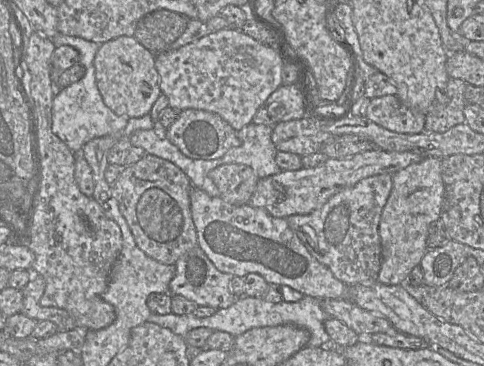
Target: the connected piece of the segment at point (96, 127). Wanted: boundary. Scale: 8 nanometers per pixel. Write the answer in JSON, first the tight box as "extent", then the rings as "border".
{"extent":[51,34,130,153],"border":[[[57,34],[55,37],[51,39],[51,41],[53,42],[56,48],[61,45],[69,45],[76,49],[80,56],[79,63],[85,69],[85,74],[81,80],[71,84],[70,86],[64,89],[58,89],[58,91],[56,91],[56,94],[52,102],[52,132],[62,142],[64,142],[73,153],[80,152],[82,147],[94,138],[99,138],[115,133],[122,133],[123,137],[123,130],[128,123],[128,119],[130,118],[125,116],[118,116],[111,109],[109,109],[103,102],[100,91],[96,85],[94,59],[101,44],[88,41],[80,37],[67,36],[62,34]]]}

